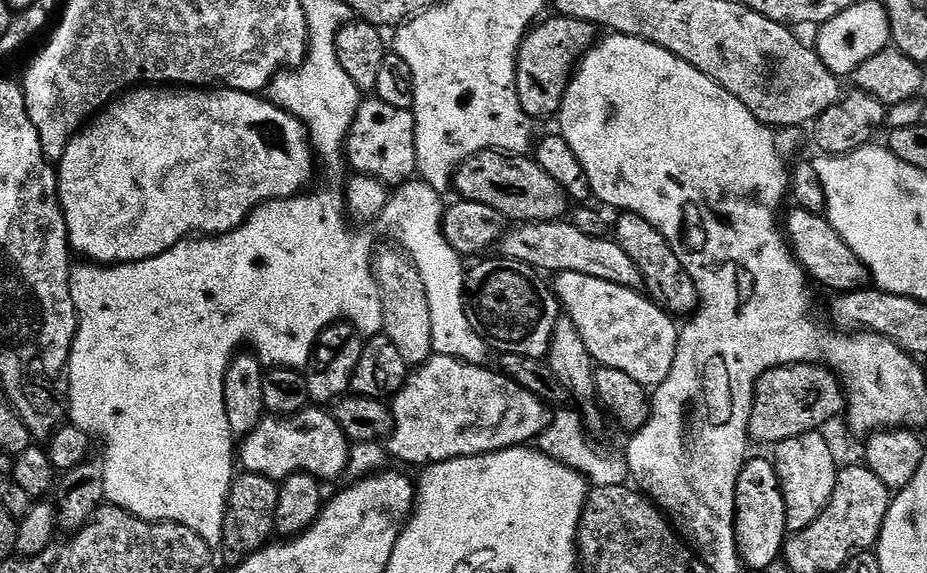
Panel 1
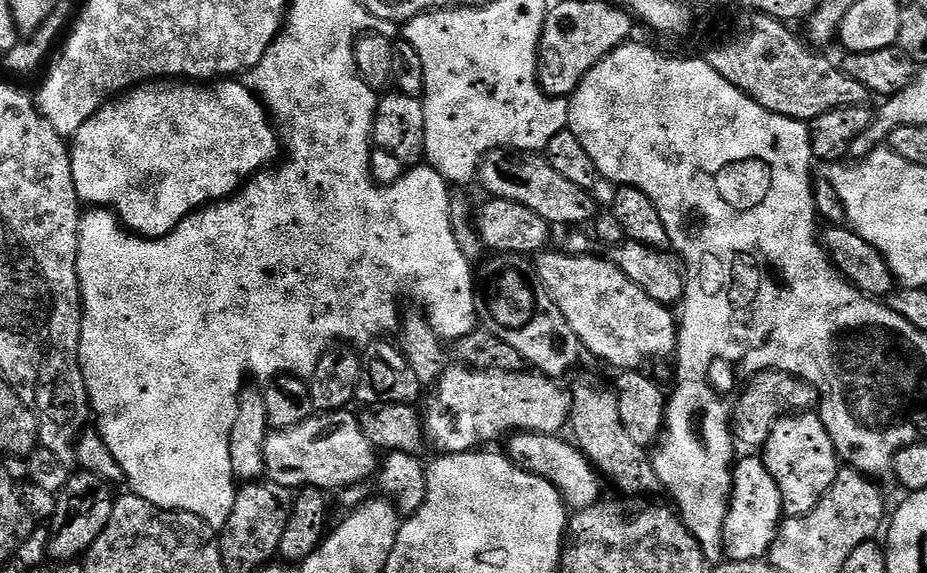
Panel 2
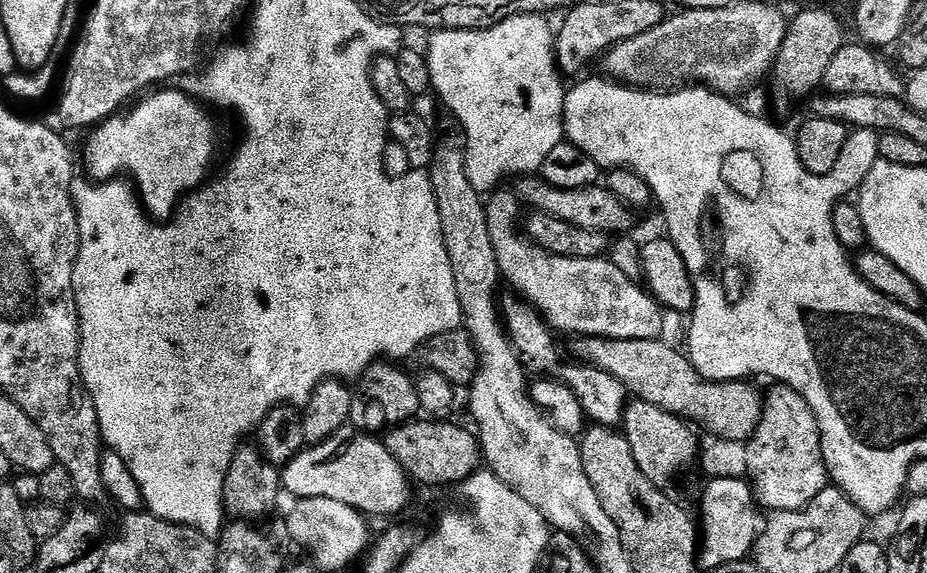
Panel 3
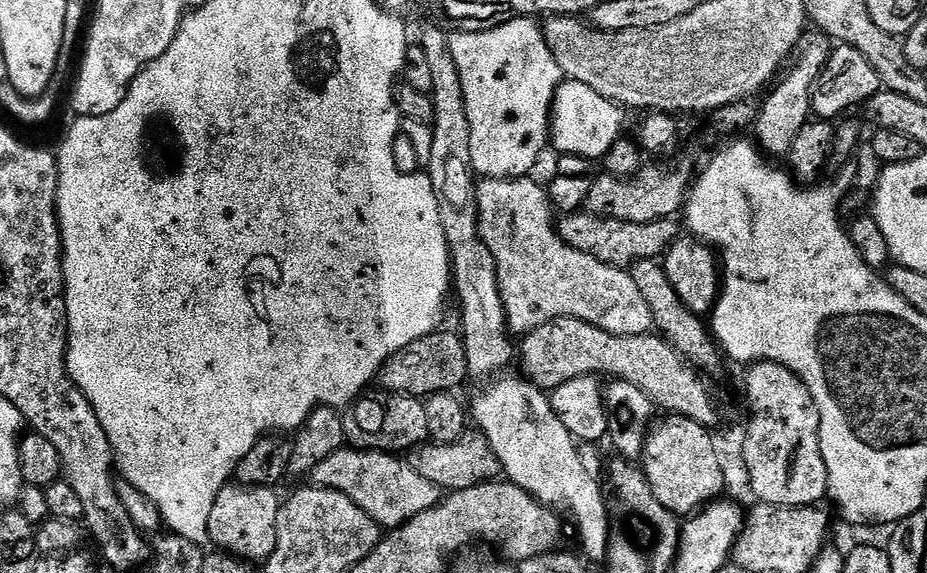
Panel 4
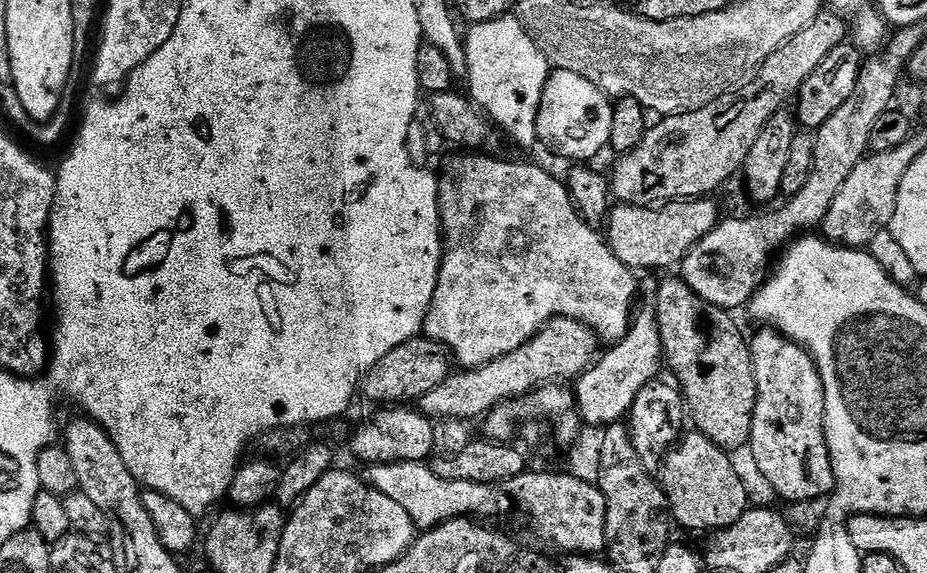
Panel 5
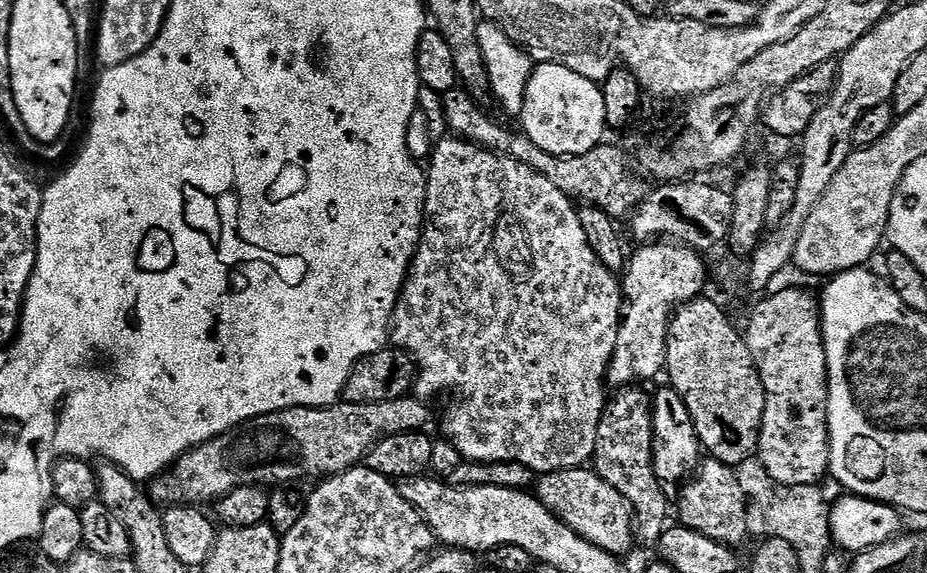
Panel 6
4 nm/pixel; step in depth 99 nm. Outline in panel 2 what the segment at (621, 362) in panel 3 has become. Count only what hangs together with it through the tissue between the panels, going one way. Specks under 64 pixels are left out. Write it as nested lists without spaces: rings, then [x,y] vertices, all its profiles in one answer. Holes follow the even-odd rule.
[[[762,372],[758,376],[751,377],[739,396],[740,401],[737,404],[735,401],[730,412],[730,419],[735,451],[744,458],[751,457],[763,449],[770,438],[770,430],[774,430],[779,420],[795,413],[792,412],[795,408],[804,408],[811,400],[812,403],[814,400],[814,393],[807,384],[781,372]]]

